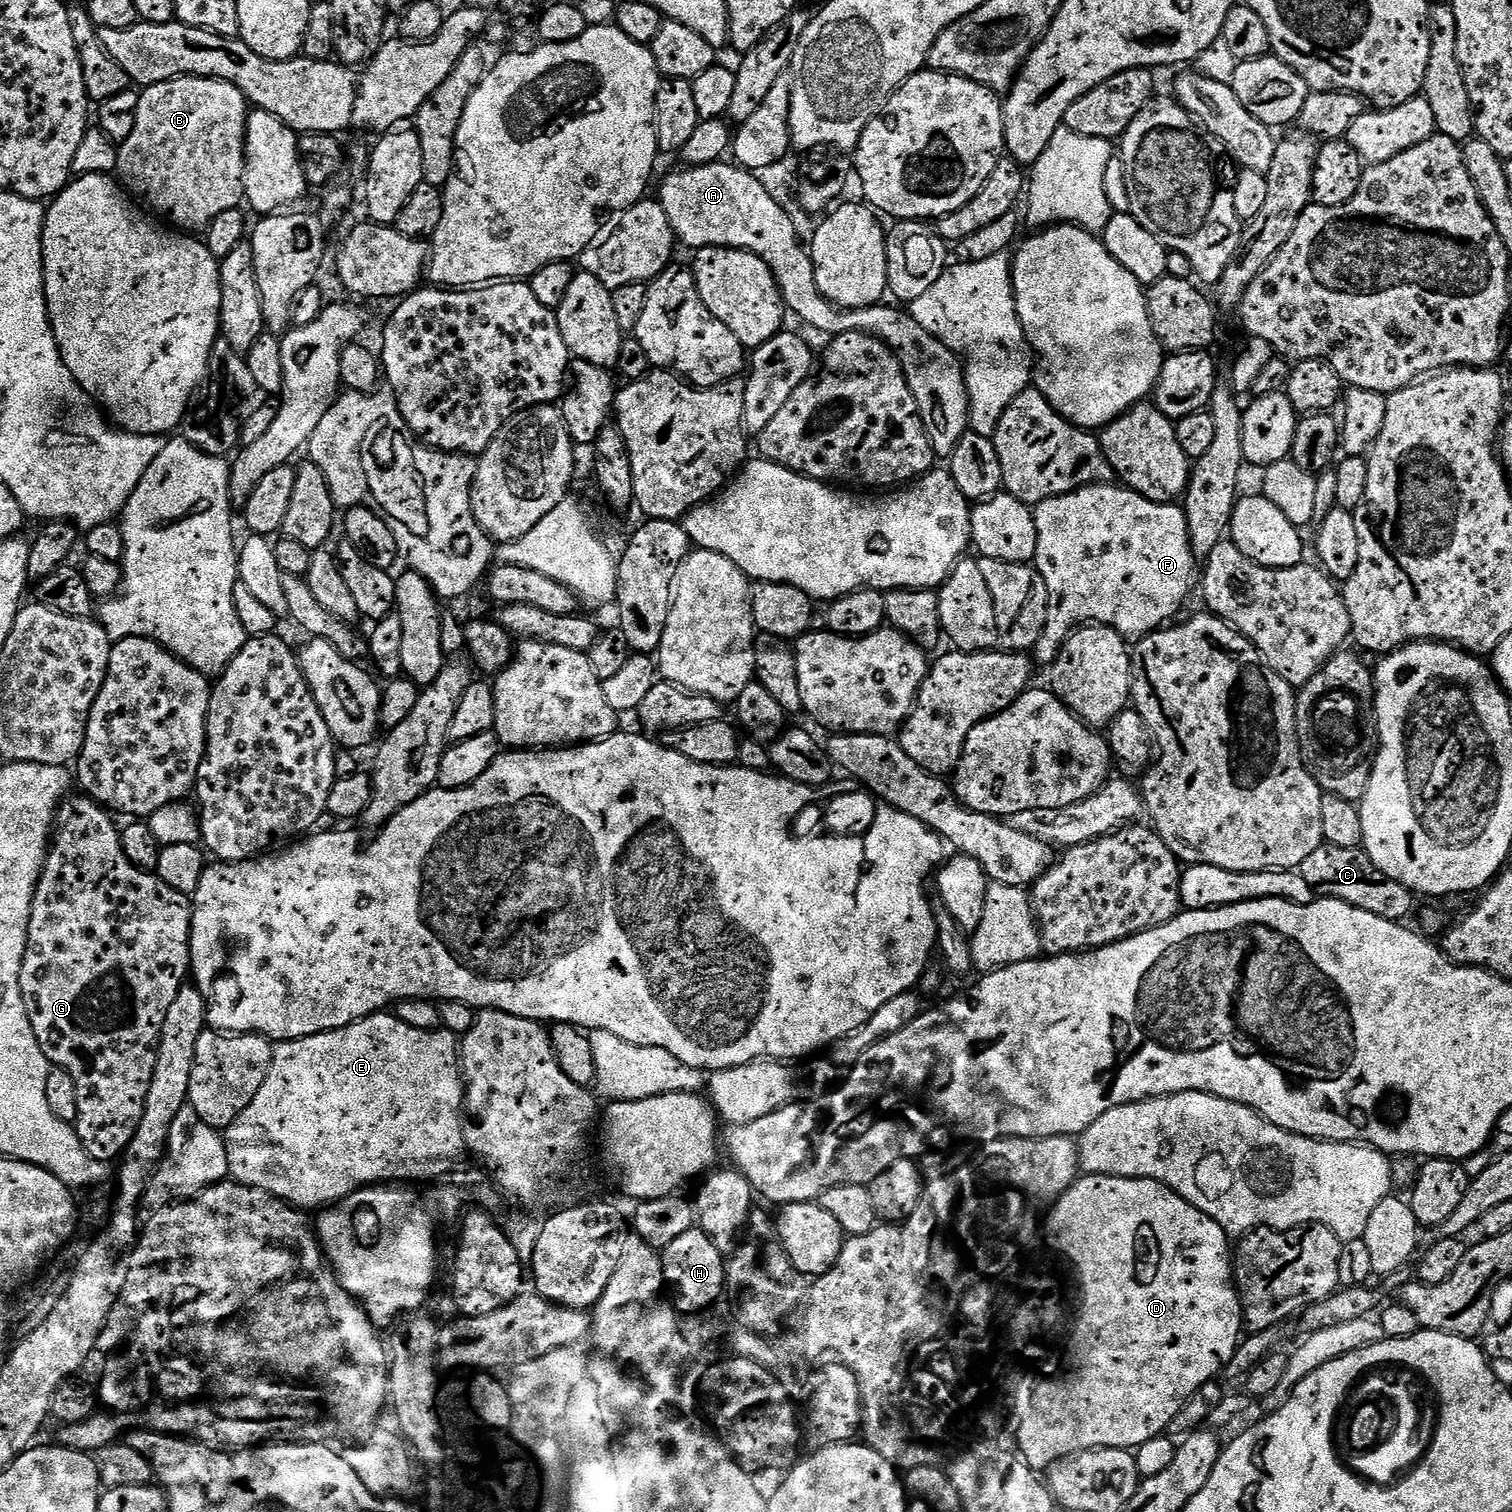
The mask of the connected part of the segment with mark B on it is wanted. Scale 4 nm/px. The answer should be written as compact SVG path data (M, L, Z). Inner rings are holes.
M178 76L174 80L149 84L140 92L138 119L134 122L134 130L130 133L130 138L126 138L124 143L119 145L115 175L118 177L119 183L133 197L139 198L149 209L152 207L154 211L161 212L169 220L169 222L167 221L169 225L180 230L207 229L208 224L214 222L214 218L218 218L218 214L241 207L244 200L244 175L246 174L244 139L248 134L249 113L250 105L248 99L242 94L242 90L238 90L238 86L225 80L216 80L213 76Z

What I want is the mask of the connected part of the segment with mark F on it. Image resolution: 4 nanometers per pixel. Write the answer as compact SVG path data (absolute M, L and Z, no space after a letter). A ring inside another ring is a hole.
M1089 484L1087 488L1079 488L1070 494L1062 494L1050 498L1046 502L1035 505L1036 529L1038 530L1038 550L1034 567L1046 578L1046 590L1050 594L1050 606L1046 614L1046 626L1042 630L1042 638L1038 638L1034 649L1034 660L1037 665L1050 666L1058 658L1062 646L1069 636L1081 626L1102 624L1106 628L1113 628L1117 634L1125 638L1139 638L1149 636L1157 631L1165 622L1171 621L1176 611L1183 606L1188 598L1188 591L1192 588L1192 571L1197 571L1198 561L1191 550L1190 534L1187 528L1187 516L1179 503L1159 504L1139 496L1131 488L1110 484Z

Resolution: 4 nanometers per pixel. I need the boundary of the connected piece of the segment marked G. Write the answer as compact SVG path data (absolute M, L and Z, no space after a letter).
M76 794L61 803L56 814L54 835L50 841L48 856L44 859L44 869L34 890L28 927L28 945L20 975L22 998L28 1011L30 1026L38 1038L38 1046L42 1046L42 1054L46 1054L50 1062L58 1061L59 1067L65 1068L78 1086L78 1114L74 1121L78 1138L84 1149L92 1155L93 1160L105 1162L116 1162L123 1157L138 1130L138 1122L142 1122L146 1094L150 1094L150 1082L154 1078L154 1070L158 1062L162 1022L166 1022L166 1013L170 1011L170 1005L174 1002L174 998L178 998L178 990L185 987L190 976L192 955L188 943L192 933L194 907L193 897L189 893L174 890L174 886L166 886L166 882L162 882L162 878L155 872L142 870L134 866L130 858L126 858L126 850L122 850L120 828L112 820L115 820L113 813L104 805L96 803L91 796Z

